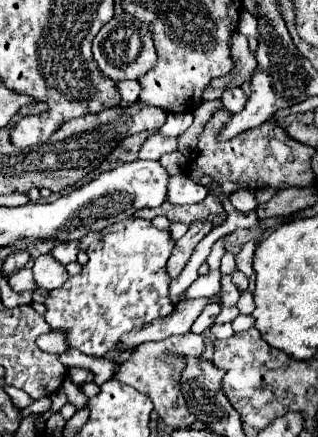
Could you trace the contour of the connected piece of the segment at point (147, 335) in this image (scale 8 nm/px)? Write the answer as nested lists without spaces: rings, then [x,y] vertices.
[[[222,295],[218,297],[200,297],[200,299],[184,299],[174,307],[174,313],[170,313],[170,317],[152,321],[150,325],[144,325],[142,329],[134,329],[126,335],[122,335],[122,341],[118,343],[118,347],[122,349],[132,349],[140,343],[146,341],[162,341],[166,337],[174,337],[174,335],[182,335],[186,331],[190,331],[192,323],[198,319],[198,315],[202,313],[202,309],[210,303],[220,303]]]

